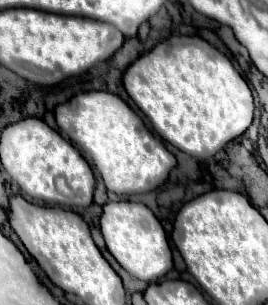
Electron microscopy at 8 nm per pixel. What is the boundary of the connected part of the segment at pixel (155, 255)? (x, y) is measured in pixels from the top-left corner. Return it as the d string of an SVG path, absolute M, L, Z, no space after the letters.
M108 202L104 204L104 214L100 216L100 230L110 254L134 278L156 282L172 270L172 250L166 232L148 206L140 202Z

